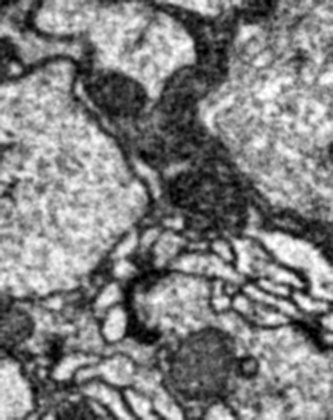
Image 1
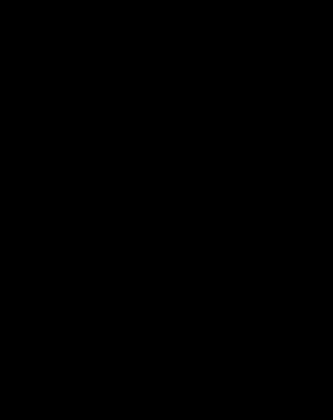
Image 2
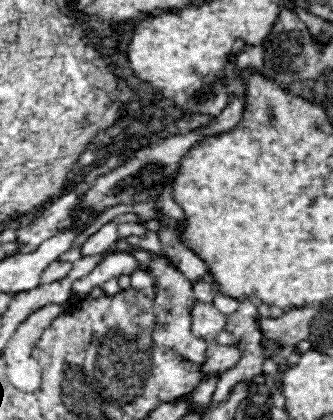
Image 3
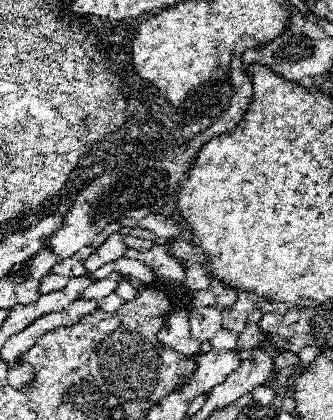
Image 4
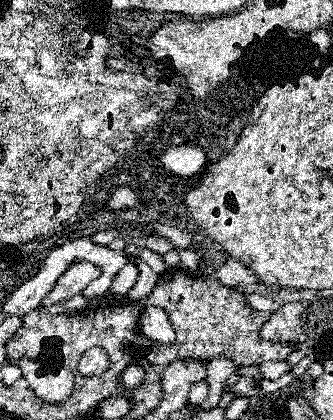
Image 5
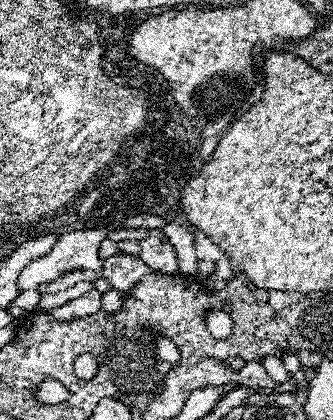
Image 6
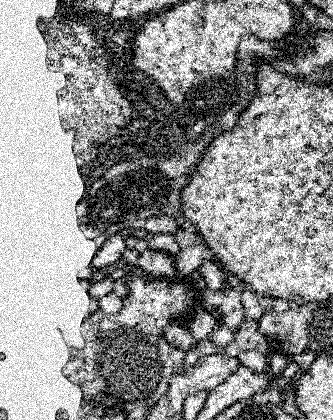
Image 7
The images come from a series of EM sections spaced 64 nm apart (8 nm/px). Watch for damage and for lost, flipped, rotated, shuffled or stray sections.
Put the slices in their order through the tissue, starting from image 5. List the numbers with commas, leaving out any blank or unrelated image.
5, 6, 1, 7, 4, 3

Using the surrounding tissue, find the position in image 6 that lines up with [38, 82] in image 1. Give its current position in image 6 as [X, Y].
[298, 82]

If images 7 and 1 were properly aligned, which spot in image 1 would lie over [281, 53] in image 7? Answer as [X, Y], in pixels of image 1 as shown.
[51, 53]

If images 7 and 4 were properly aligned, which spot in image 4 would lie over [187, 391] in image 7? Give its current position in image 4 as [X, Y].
[187, 391]

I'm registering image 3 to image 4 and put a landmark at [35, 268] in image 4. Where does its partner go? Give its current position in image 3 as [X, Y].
[39, 258]

